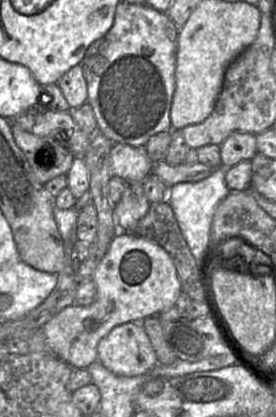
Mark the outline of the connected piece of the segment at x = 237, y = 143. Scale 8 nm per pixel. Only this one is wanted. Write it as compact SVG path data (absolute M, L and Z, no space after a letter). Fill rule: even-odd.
M238 132L230 135L221 145L221 161L225 169L241 161L251 161L257 154L256 135Z

